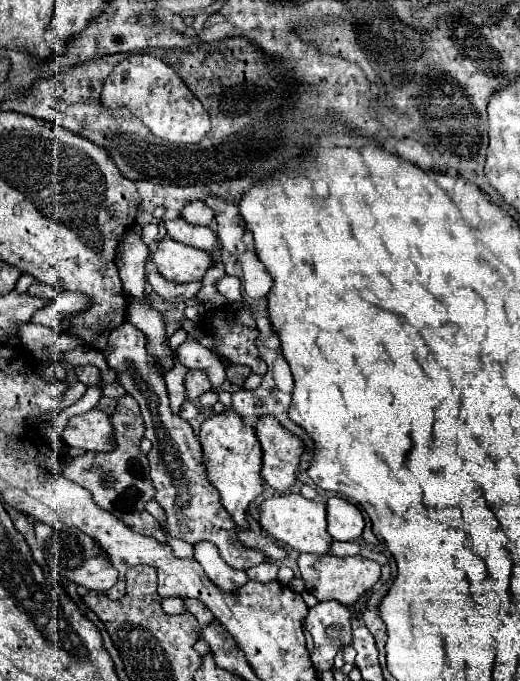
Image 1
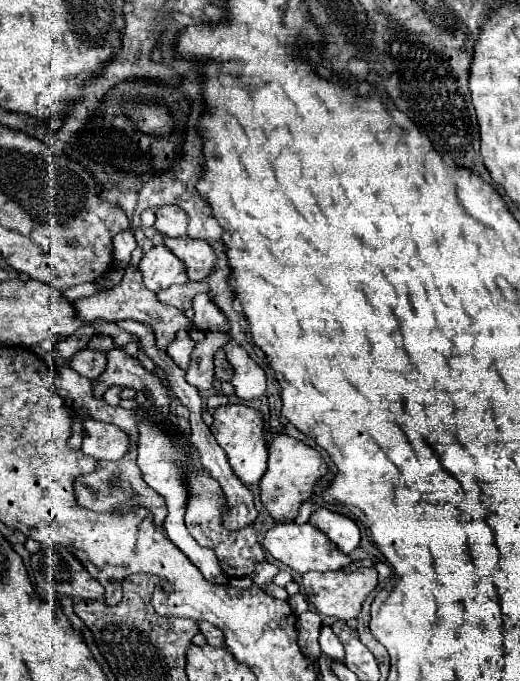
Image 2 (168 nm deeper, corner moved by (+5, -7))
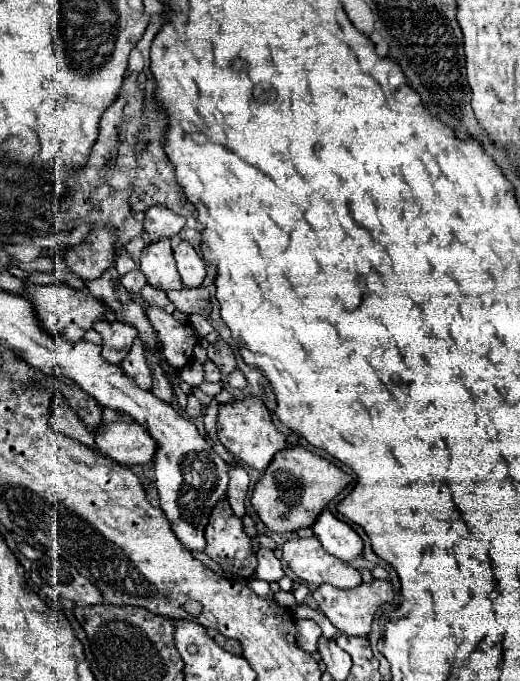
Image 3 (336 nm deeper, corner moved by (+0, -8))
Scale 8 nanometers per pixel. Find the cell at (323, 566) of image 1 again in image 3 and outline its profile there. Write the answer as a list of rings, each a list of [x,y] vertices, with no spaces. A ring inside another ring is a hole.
[[[373,579],[371,583],[361,583],[359,587],[353,587],[353,589],[339,589],[329,583],[323,583],[313,591],[313,599],[317,601],[319,611],[323,611],[325,617],[331,623],[335,623],[341,633],[365,637],[371,631],[371,621],[375,611],[383,603],[393,599],[393,585],[387,579]]]

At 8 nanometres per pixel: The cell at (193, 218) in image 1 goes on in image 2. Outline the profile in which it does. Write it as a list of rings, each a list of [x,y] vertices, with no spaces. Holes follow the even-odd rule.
[[[160,206],[156,208],[156,222],[154,228],[170,238],[180,238],[186,236],[188,228],[188,216],[184,210],[178,206]]]

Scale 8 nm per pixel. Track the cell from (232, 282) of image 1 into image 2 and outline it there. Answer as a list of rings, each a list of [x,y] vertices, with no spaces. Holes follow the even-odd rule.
[[[198,294],[192,300],[192,310],[194,310],[194,328],[208,332],[212,328],[224,328],[226,326],[226,318],[222,316],[222,312],[214,306],[214,302],[210,300],[208,294]]]

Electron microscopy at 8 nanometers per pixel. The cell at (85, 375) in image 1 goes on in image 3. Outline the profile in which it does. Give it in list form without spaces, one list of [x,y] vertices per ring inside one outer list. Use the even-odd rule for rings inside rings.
[[[97,321],[93,325],[93,329],[103,337],[103,345],[101,345],[103,359],[107,363],[115,363],[115,365],[119,365],[123,361],[123,357],[131,349],[133,339],[137,337],[137,329],[133,329],[131,325],[125,325],[121,321],[115,321],[115,323]]]

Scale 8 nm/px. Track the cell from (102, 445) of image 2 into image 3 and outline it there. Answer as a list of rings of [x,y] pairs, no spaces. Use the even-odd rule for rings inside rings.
[[[109,423],[95,433],[97,449],[121,465],[143,465],[153,459],[155,441],[139,423]]]

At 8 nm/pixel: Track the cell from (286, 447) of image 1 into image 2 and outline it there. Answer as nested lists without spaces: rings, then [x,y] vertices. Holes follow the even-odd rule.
[[[278,434],[276,438],[270,440],[268,470],[260,480],[260,502],[276,522],[292,522],[298,516],[300,504],[312,498],[314,484],[326,474],[328,466],[318,454],[318,450],[306,446],[304,442],[288,434]]]

